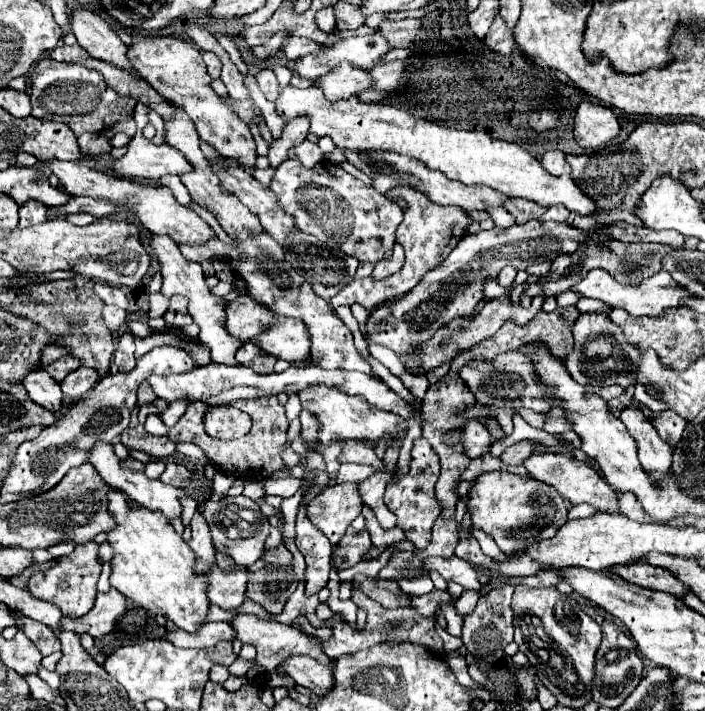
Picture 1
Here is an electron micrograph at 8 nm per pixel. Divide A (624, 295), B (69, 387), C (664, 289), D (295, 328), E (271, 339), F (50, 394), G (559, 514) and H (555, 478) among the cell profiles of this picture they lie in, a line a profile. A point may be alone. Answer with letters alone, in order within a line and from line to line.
A C
B
D E
F
G
H

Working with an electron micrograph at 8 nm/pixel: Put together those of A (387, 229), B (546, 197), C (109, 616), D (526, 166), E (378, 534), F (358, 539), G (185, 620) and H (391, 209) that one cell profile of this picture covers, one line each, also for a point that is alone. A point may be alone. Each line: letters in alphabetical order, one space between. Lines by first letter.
A H
B D
C
E
F
G

